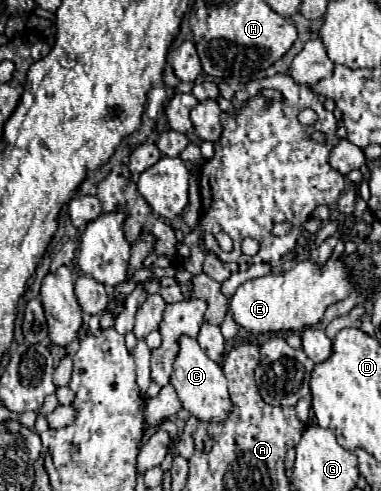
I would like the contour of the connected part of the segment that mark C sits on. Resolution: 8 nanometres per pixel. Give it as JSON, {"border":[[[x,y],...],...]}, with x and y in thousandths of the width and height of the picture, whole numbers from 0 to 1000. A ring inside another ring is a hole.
{"border":[[[470,686],[470,719],[454,739],[454,760],[449,760],[449,784],[459,788],[480,829],[512,845],[517,853],[533,857],[585,857],[606,833],[606,813],[596,800],[596,772],[580,756],[580,743],[564,739],[528,715],[517,690],[507,686]]]}

